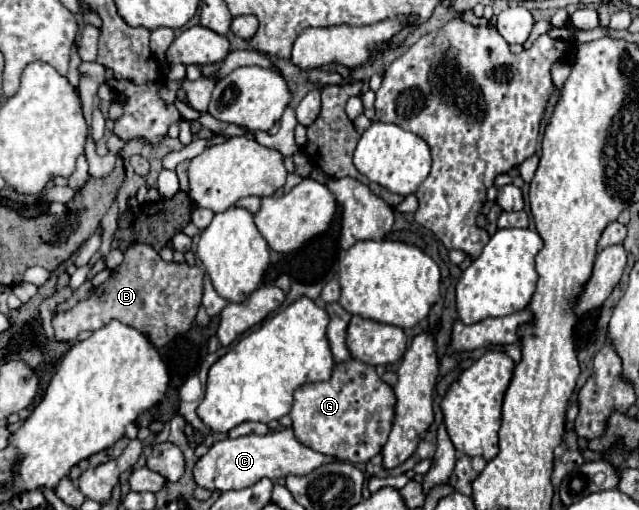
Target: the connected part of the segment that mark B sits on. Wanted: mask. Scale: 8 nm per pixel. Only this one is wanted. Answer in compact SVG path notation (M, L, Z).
M135 243L125 251L125 261L115 267L109 279L95 287L89 299L79 301L69 311L53 315L55 341L73 341L81 331L97 331L111 319L121 321L149 337L151 345L161 349L175 335L185 333L195 321L203 295L203 271L187 263L165 263L149 245Z

